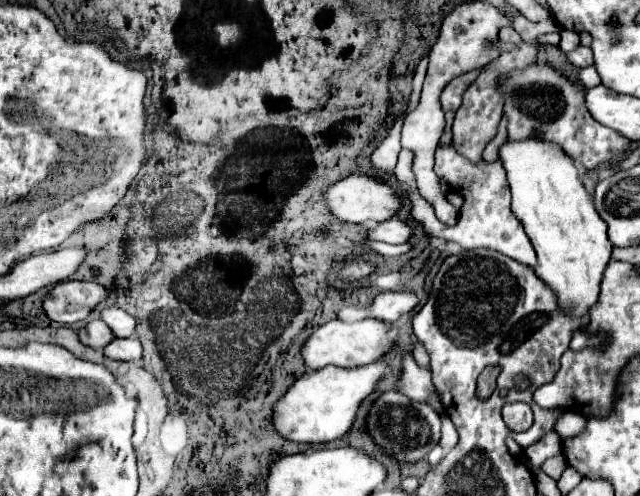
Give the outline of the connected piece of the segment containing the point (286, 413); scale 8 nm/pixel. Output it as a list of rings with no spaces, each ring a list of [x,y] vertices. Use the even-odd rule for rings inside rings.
[[[372,362],[358,368],[326,366],[316,372],[300,376],[282,398],[272,406],[272,428],[280,438],[290,442],[322,444],[344,436],[356,416],[358,404],[376,388],[376,382],[384,374],[384,362]]]

